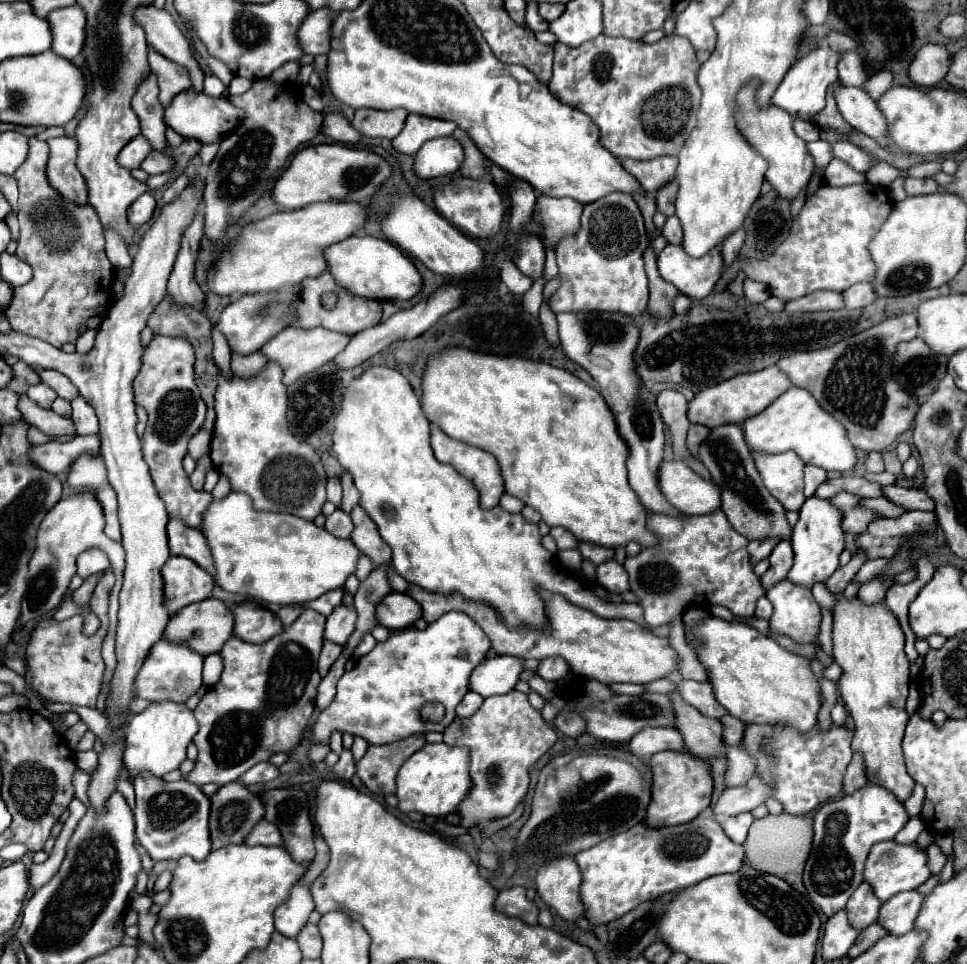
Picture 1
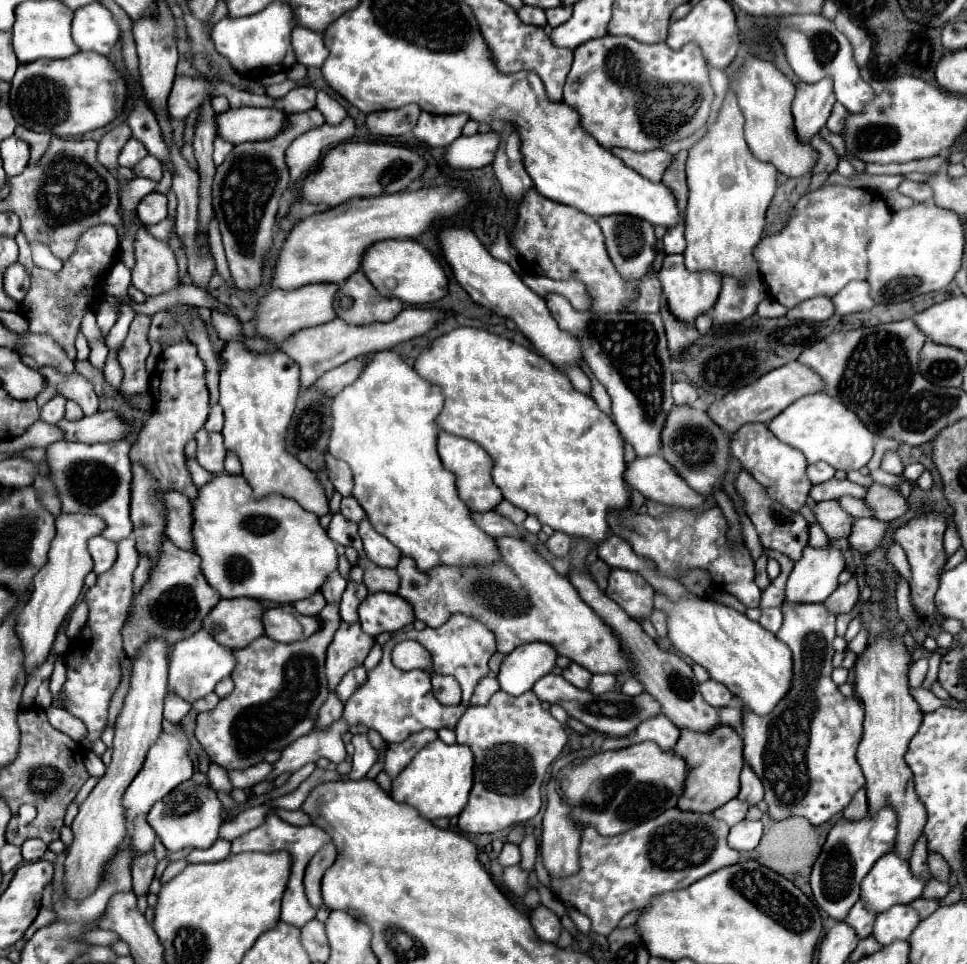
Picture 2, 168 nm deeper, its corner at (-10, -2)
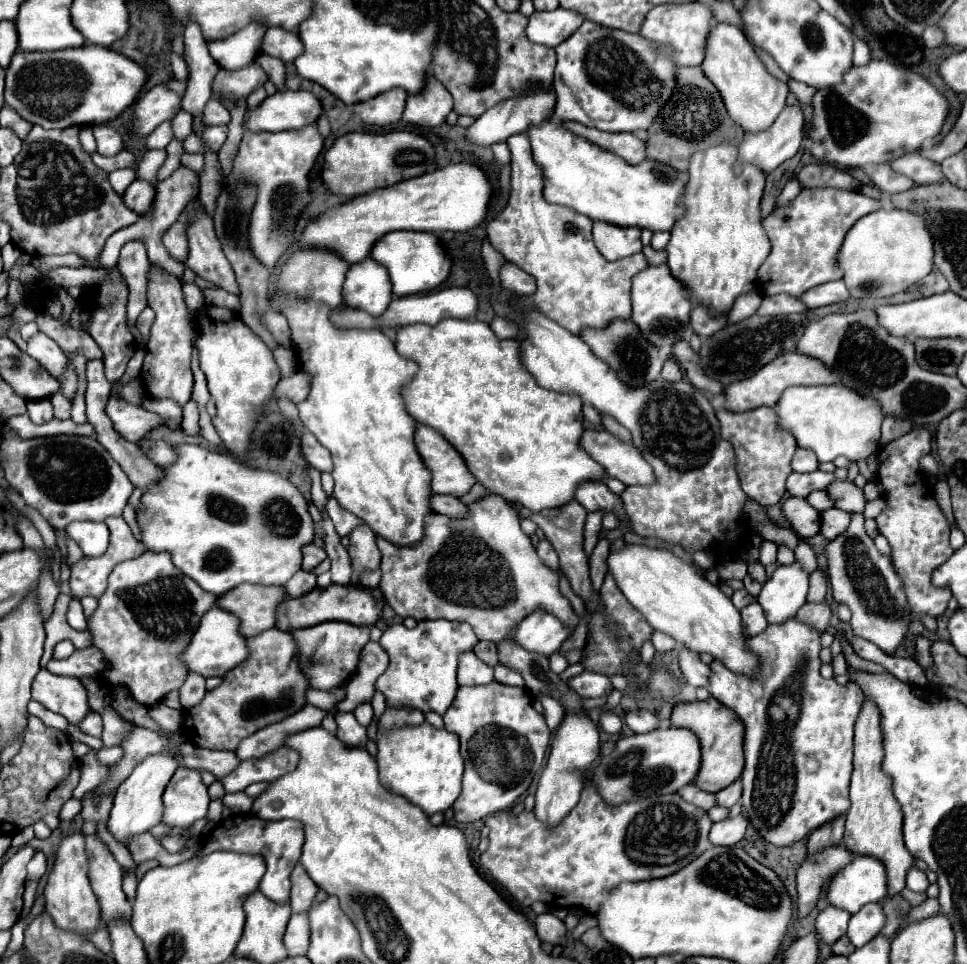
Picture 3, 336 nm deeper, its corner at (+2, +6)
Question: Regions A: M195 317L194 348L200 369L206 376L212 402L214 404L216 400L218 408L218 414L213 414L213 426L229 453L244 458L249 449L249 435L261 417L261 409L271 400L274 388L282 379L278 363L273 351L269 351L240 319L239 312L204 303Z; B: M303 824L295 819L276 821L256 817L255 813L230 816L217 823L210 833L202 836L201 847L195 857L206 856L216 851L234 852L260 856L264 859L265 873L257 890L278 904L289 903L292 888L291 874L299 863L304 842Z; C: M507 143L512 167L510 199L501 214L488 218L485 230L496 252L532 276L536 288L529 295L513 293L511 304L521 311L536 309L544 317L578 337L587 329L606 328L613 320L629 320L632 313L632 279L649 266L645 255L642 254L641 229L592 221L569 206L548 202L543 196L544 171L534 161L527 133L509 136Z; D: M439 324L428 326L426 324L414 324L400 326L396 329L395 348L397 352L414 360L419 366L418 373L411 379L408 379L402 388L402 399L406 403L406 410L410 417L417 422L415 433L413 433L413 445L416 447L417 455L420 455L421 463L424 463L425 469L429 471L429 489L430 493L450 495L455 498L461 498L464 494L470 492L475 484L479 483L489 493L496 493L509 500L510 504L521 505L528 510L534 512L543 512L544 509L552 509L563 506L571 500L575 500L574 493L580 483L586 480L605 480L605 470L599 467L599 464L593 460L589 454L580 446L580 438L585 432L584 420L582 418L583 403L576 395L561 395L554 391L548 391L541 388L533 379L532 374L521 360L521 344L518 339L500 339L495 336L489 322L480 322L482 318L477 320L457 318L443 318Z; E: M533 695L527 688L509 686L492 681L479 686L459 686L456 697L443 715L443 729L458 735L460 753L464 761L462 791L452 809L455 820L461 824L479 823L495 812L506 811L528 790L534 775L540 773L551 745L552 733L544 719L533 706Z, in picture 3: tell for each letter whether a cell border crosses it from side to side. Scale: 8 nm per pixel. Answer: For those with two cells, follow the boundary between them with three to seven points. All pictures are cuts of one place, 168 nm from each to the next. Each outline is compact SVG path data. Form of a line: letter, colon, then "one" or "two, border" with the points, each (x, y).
A: one
B: one
C: two, border (593, 221), (591, 231), (594, 245), (608, 260), (615, 260), (641, 252)
D: two, border (417, 423), (428, 425), (439, 433), (458, 452), (477, 482)
E: one

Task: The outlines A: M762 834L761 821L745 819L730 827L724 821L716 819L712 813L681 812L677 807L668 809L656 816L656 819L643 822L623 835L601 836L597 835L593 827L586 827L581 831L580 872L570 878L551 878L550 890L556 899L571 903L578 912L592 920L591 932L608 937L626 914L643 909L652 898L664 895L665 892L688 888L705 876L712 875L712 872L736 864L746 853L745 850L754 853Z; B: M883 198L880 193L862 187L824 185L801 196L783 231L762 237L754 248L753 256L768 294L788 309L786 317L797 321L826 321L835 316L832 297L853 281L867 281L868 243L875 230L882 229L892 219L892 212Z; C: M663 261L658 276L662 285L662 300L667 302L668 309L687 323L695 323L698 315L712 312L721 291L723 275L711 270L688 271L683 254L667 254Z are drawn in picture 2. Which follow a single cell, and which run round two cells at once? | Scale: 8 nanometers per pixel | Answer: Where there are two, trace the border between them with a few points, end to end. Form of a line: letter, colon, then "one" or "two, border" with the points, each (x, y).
A: two, border (730, 827), (726, 841), (742, 854)
B: two, border (830, 299), (826, 295), (817, 295), (804, 299), (788, 309)
C: one

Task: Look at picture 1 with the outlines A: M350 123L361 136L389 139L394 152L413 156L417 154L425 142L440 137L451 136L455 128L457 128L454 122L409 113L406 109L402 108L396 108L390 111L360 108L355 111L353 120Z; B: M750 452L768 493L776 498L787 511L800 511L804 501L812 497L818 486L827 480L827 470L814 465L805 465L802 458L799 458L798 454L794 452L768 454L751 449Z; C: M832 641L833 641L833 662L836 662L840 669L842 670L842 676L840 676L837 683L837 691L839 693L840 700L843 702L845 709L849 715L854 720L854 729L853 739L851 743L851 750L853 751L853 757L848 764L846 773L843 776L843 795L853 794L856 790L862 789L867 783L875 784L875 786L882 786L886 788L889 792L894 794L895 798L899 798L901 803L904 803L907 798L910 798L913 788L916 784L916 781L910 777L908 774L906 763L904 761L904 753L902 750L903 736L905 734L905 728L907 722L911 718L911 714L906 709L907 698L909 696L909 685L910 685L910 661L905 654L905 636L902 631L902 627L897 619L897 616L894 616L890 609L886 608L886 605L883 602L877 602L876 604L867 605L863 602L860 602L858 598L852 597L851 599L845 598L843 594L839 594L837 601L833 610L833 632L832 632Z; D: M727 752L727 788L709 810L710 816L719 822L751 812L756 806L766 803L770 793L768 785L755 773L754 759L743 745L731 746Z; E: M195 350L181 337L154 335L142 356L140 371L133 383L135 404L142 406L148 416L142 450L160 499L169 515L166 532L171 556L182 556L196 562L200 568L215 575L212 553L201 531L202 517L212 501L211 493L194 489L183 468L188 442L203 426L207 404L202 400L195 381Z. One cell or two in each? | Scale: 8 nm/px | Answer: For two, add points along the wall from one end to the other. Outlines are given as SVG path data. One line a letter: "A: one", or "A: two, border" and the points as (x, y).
A: two, border (408, 112), (403, 126), (391, 141)
B: two, border (805, 465), (802, 470), (802, 478), (804, 485), (803, 494), (806, 499)
C: two, border (853, 753), (857, 752), (861, 756), (867, 782)
D: two, border (755, 773), (744, 785), (727, 788)
E: two, border (169, 517), (179, 517), (187, 525), (200, 529)

